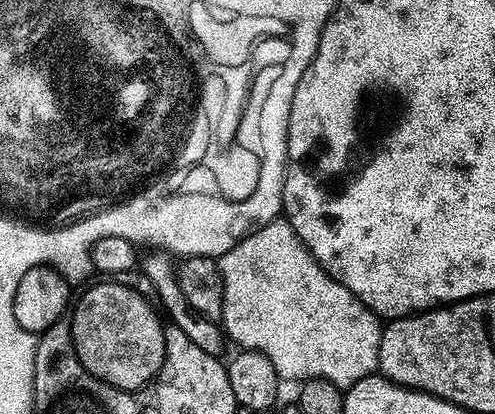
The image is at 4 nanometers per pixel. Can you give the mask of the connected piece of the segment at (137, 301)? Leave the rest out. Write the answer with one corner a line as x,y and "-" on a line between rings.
104,279
88,288
73,304
69,318
69,337
74,343
76,359
100,381
116,389
136,392
149,384
164,366
165,324
159,319
159,312
153,302
141,290
127,282

